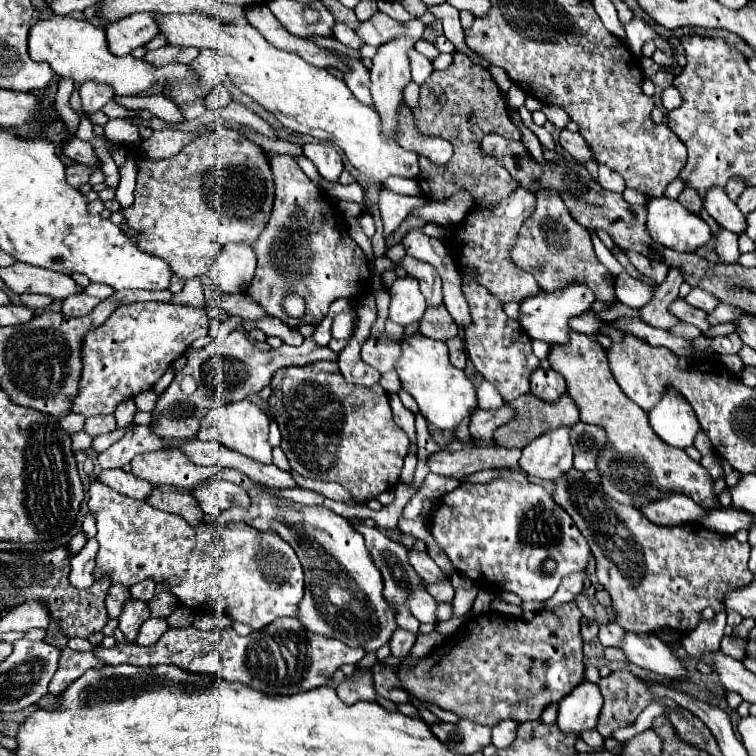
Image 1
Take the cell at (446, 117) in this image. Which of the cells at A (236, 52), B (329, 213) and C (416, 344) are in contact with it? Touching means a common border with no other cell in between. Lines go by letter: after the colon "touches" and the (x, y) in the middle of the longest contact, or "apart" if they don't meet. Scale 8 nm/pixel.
A: touches (419, 167)
B: apart
C: apart

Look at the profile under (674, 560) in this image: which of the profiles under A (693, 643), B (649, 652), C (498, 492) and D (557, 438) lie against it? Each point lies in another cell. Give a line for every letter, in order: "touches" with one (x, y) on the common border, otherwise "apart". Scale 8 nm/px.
A: touches (692, 629)
B: touches (639, 632)
C: touches (573, 522)
D: touches (562, 473)

